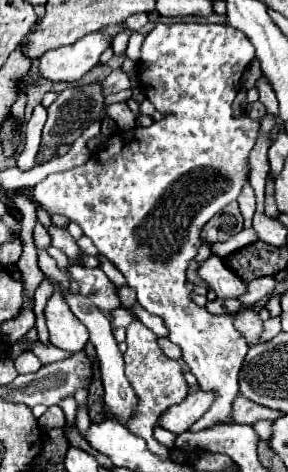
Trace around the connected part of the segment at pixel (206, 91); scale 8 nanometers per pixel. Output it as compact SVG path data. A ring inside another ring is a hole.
M157 22L141 46L138 78L147 100L151 100L151 104L165 118L149 128L113 134L107 146L91 156L85 166L49 174L43 182L33 186L35 200L49 214L63 214L77 222L83 234L93 240L99 254L105 256L125 276L127 284L137 292L137 302L147 312L165 320L169 328L169 340L181 346L183 360L197 376L199 386L215 394L211 408L191 426L193 432L215 424L231 424L233 400L239 394L237 374L249 350L249 344L233 326L233 314L215 316L189 300L191 286L185 280L185 270L201 246L199 232L205 222L211 220L223 206L237 200L241 188L249 180L249 152L259 138L261 124L249 118L247 112L235 116L233 100L241 88L241 76L253 56L255 48L233 26Z

